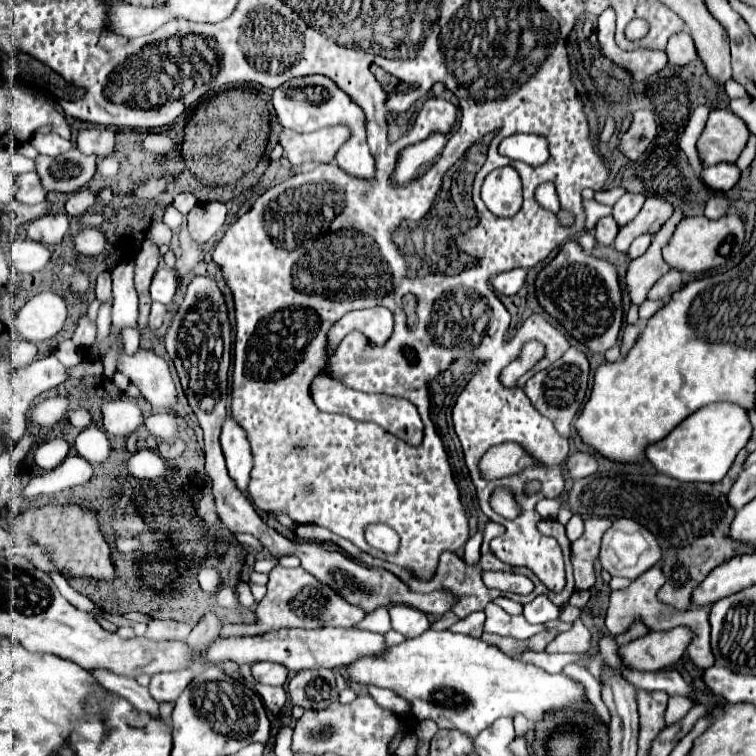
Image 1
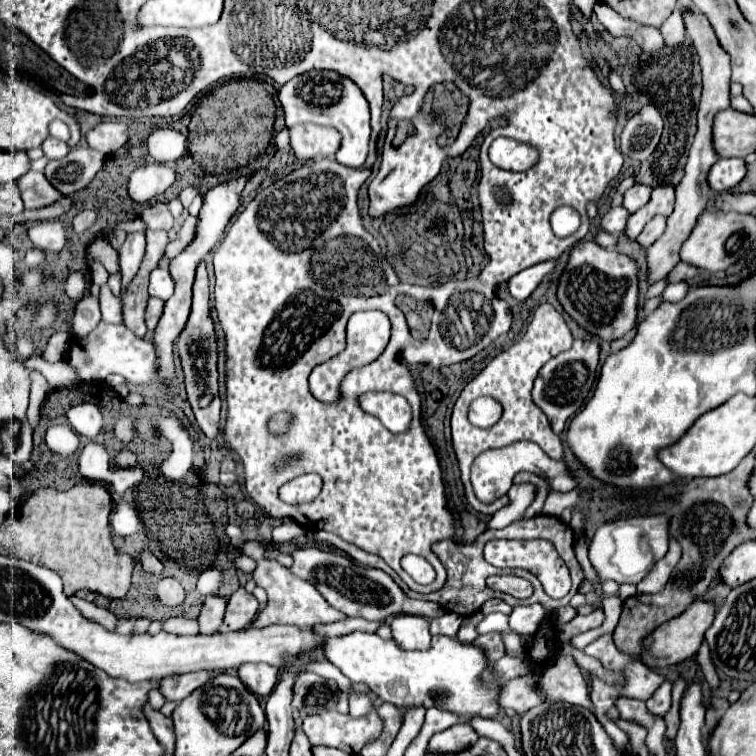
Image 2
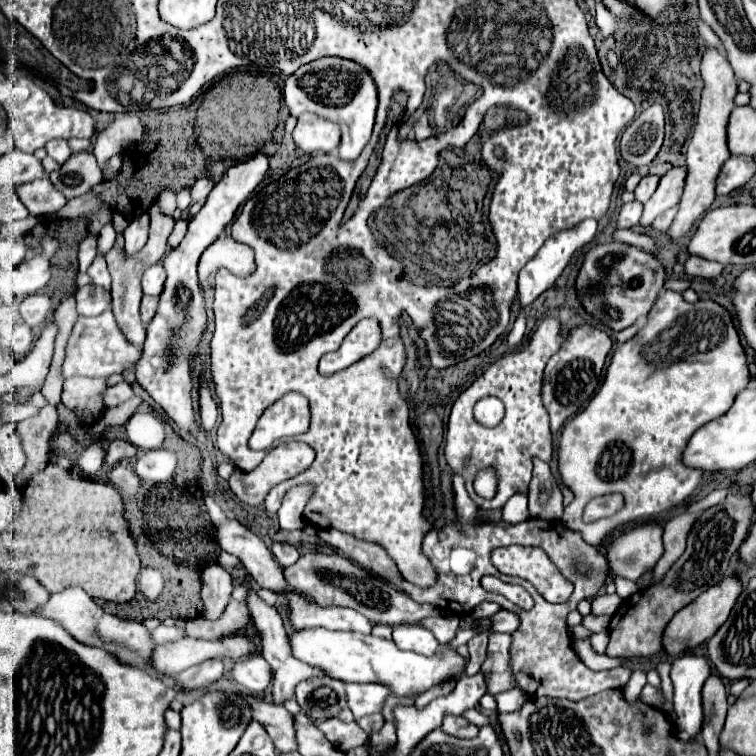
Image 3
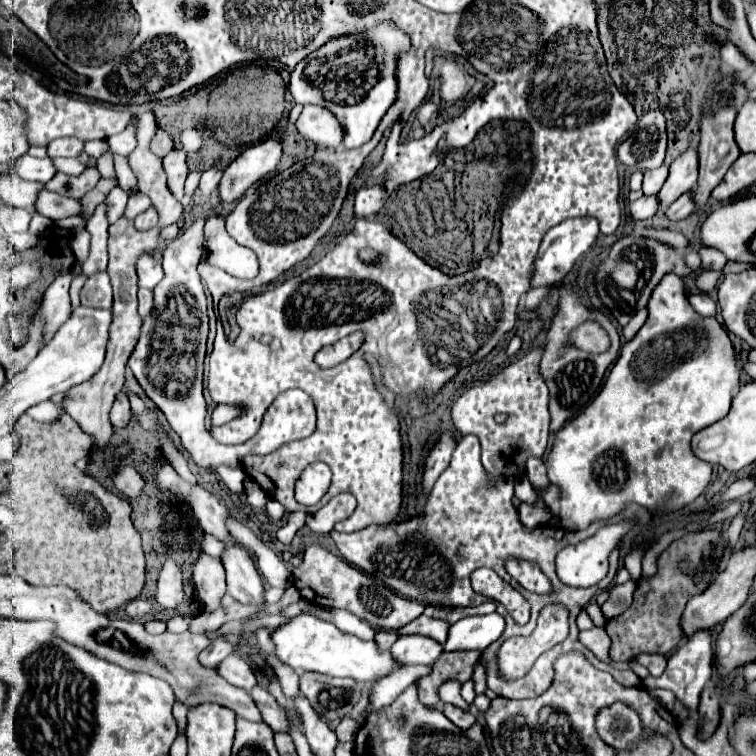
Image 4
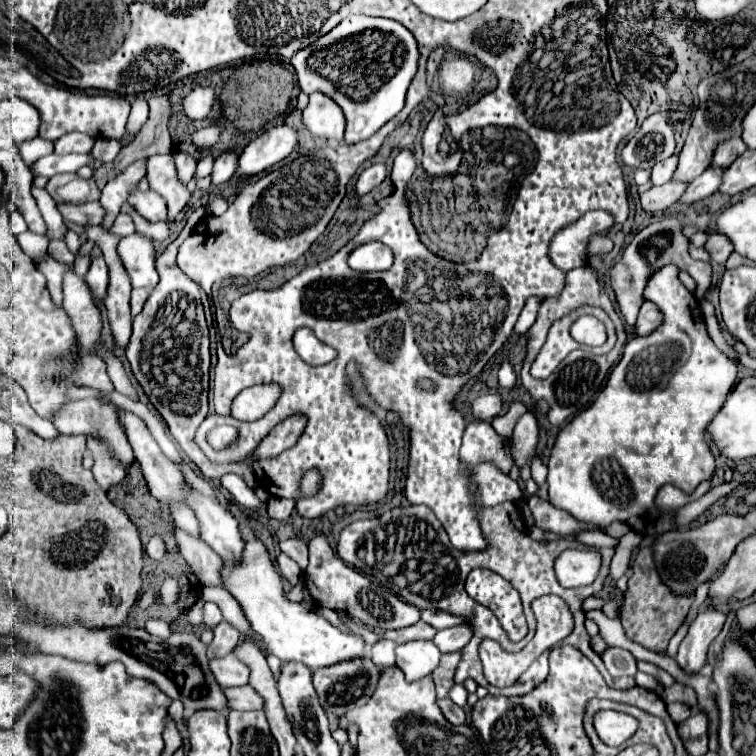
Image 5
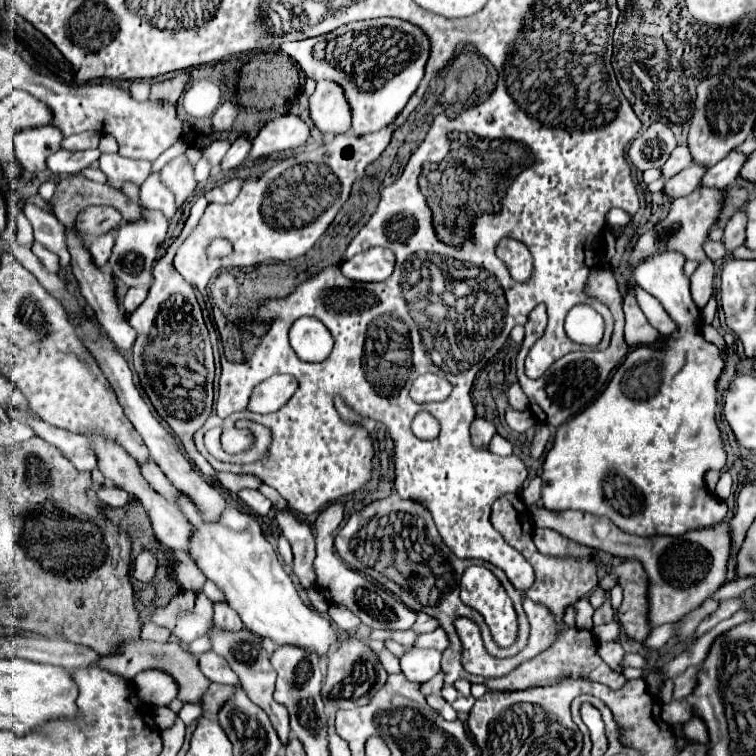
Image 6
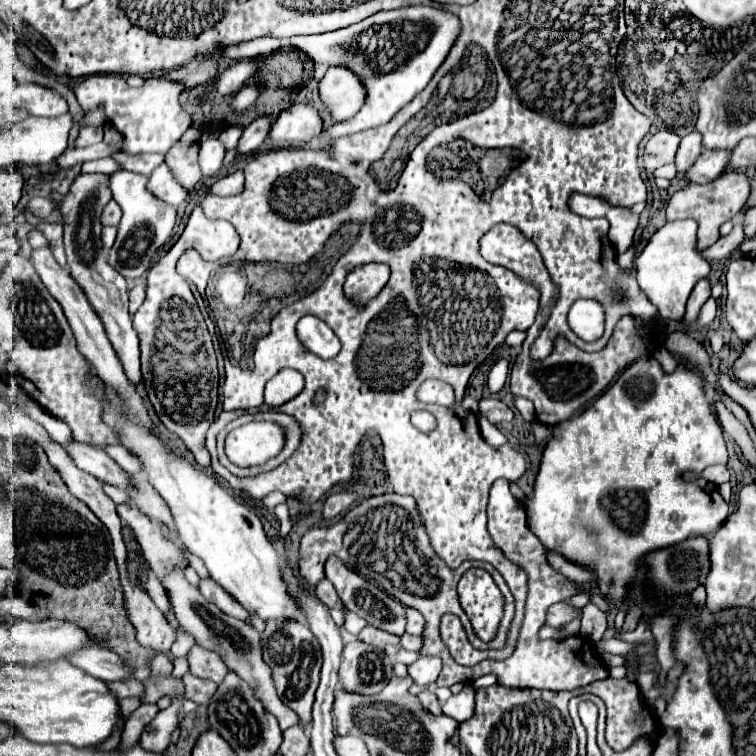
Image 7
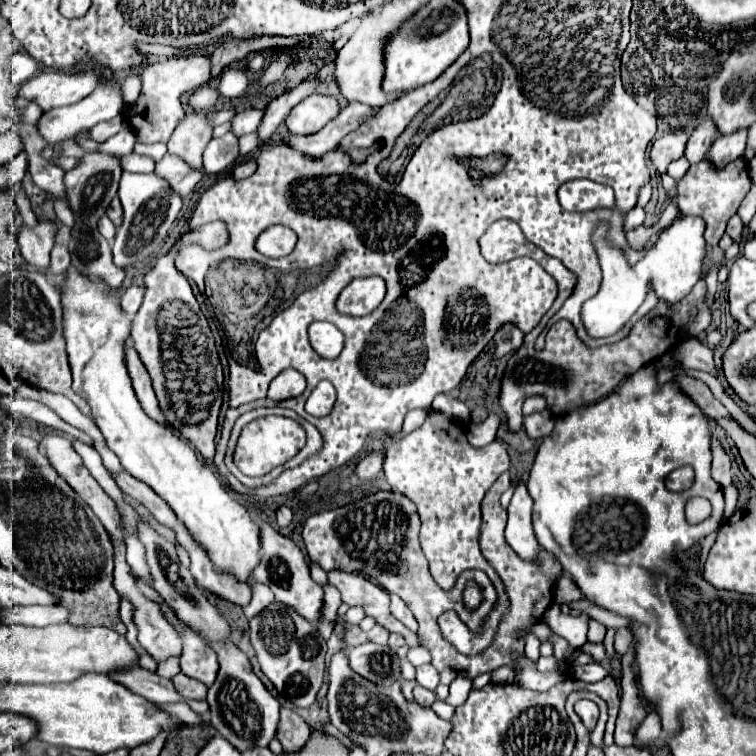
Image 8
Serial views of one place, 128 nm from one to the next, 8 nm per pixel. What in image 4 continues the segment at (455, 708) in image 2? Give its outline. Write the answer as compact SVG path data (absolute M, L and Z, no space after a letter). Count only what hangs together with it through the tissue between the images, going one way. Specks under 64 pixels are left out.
M316 616L294 618L290 624L282 626L280 632L272 632L272 640L276 644L276 656L280 662L288 664L296 672L310 670L334 678L352 678L362 684L368 680L380 680L400 668L388 650L378 650L376 642L364 642L354 634L340 632L334 624L324 622Z

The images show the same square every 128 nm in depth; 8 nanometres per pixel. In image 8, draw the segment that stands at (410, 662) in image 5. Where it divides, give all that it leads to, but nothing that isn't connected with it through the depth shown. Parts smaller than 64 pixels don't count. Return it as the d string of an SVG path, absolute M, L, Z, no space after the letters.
M422 664L422 666L416 668L416 680L418 680L420 686L434 690L440 682L440 676L438 676L438 670L432 664Z

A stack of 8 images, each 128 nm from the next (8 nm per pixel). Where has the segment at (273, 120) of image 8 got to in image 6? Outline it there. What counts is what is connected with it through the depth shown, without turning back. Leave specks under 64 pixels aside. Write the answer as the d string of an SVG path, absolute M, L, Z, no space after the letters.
M238 138L236 142L232 142L230 150L226 152L226 156L222 158L222 164L220 164L222 172L228 172L228 170L238 168L238 166L246 160L246 156L248 156L248 152L250 152L250 146L252 146L252 144L250 144L246 138Z

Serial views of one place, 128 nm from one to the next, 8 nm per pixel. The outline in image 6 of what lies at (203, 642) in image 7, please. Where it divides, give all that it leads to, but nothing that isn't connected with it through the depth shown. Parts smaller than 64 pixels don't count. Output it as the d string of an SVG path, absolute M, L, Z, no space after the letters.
M212 626L210 632L208 632L210 640L212 640L212 650L220 656L226 658L226 662L230 662L230 668L238 674L240 678L240 686L242 690L248 694L248 698L258 704L270 718L278 738L282 740L282 744L286 746L288 740L290 740L290 722L288 722L288 710L278 704L274 700L274 682L276 682L276 670L272 668L270 664L270 658L268 658L268 652L262 648L262 640L260 636L248 632L248 630L240 630L240 632L216 632L216 628Z

